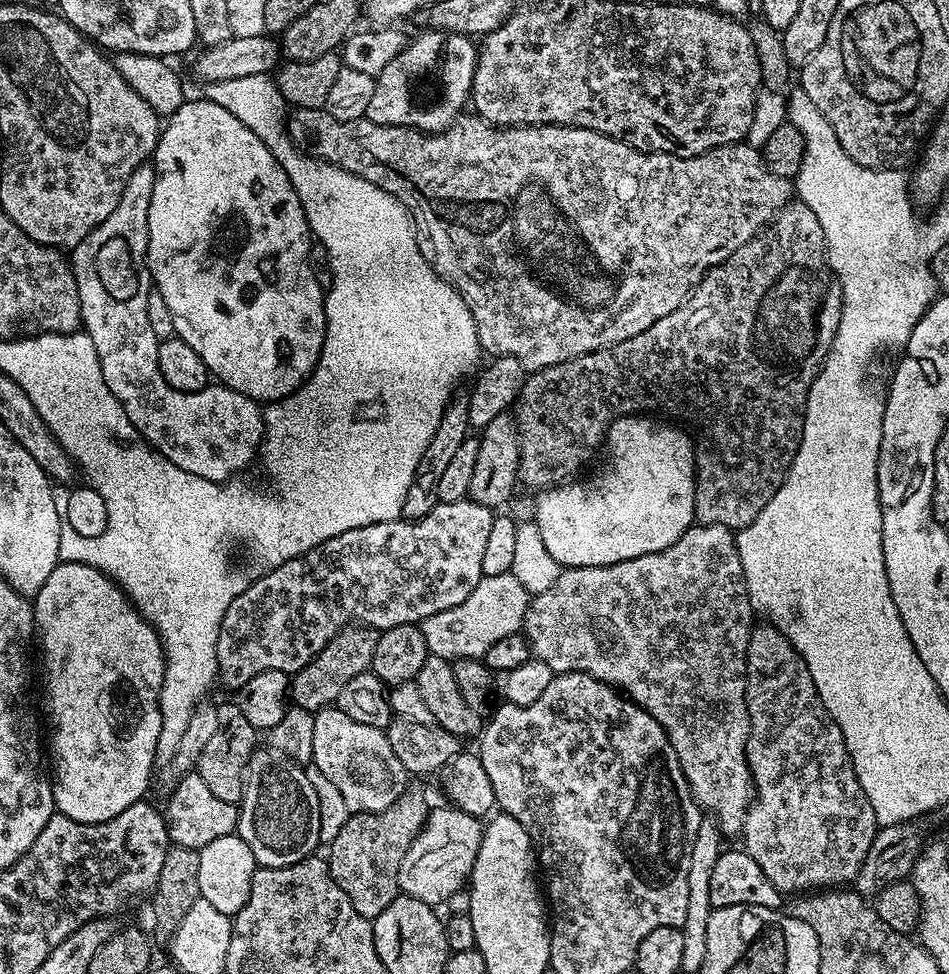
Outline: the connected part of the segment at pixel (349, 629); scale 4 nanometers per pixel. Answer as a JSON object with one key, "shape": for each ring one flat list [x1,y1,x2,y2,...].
{"shape":[[348,624,290,682,290,698,295,707,313,712,329,707,336,701,343,686,358,674,369,671,380,632,368,625]]}

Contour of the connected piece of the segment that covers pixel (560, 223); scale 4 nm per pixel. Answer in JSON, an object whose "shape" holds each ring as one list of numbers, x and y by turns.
{"shape":[[323,108,295,109,287,117,286,131,289,140,300,151,307,152,315,159,324,160,327,164,336,164,358,178,366,178,366,182,374,182,374,186,386,190,386,194,390,194,407,208,413,225,423,233,420,253,428,259,431,268,434,267,434,250,492,250,496,268,496,300,490,304,488,300,486,304,478,300,478,304,472,302,468,309,476,323,481,349,492,358,518,358,528,374,549,368,558,362,566,362,570,358,578,358,582,354,609,348,611,344,626,342,626,338,634,338,634,334,642,334,642,330,654,326,658,318,666,318,666,314,678,310,680,303,692,295,692,290,700,285,700,279,707,272,726,263,734,250,763,232,794,196,793,181,770,171,761,149,752,148,746,142,718,146,697,156,674,156,671,152,639,152,636,148,623,144,621,140,615,140,601,132,561,124,497,126,478,115,464,114,445,132,429,134,420,132,417,128,376,124,367,118,339,120]]}

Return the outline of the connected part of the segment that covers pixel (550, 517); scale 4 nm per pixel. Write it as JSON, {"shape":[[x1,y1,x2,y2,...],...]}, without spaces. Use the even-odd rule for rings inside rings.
{"shape":[[626,414,619,420,614,421,608,430,606,437,606,449,608,448,608,466,604,467,599,474,586,479,583,483,579,480,565,482,555,488,543,489,534,500,533,521,539,529,540,536,548,553,558,562,561,567,581,568,582,566,612,565,620,561,628,561,630,558,642,557,643,554,652,554,668,549,688,528,693,527,696,520,696,459,693,439,686,433,674,426,667,426,667,421,644,414]]}

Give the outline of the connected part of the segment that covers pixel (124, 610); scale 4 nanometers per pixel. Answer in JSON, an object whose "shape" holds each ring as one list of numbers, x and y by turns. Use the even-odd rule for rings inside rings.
{"shape":[[78,562,59,563,54,570,50,570,50,578,42,582,42,590,38,590,34,597,34,611,36,614,35,635,38,637,38,648,44,655,44,696,48,699,48,720,52,723,52,756,56,759,56,776,52,780,52,797,56,803,55,811,66,818,74,818,74,822,97,824,106,822,132,804,139,804,145,799,144,791,148,783,154,780,152,767,157,767,156,747,158,734,162,731,162,714,160,713,160,687,164,677,164,647,160,636,150,621,140,613,140,609,133,606,128,595,120,589,102,570,94,566,86,566]]}

